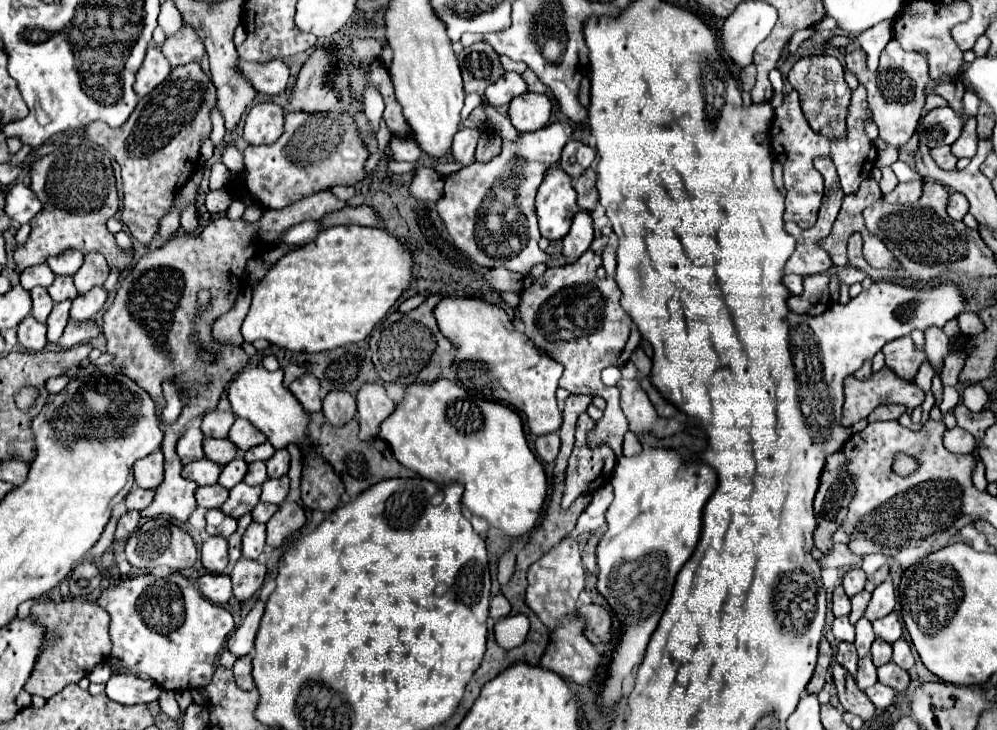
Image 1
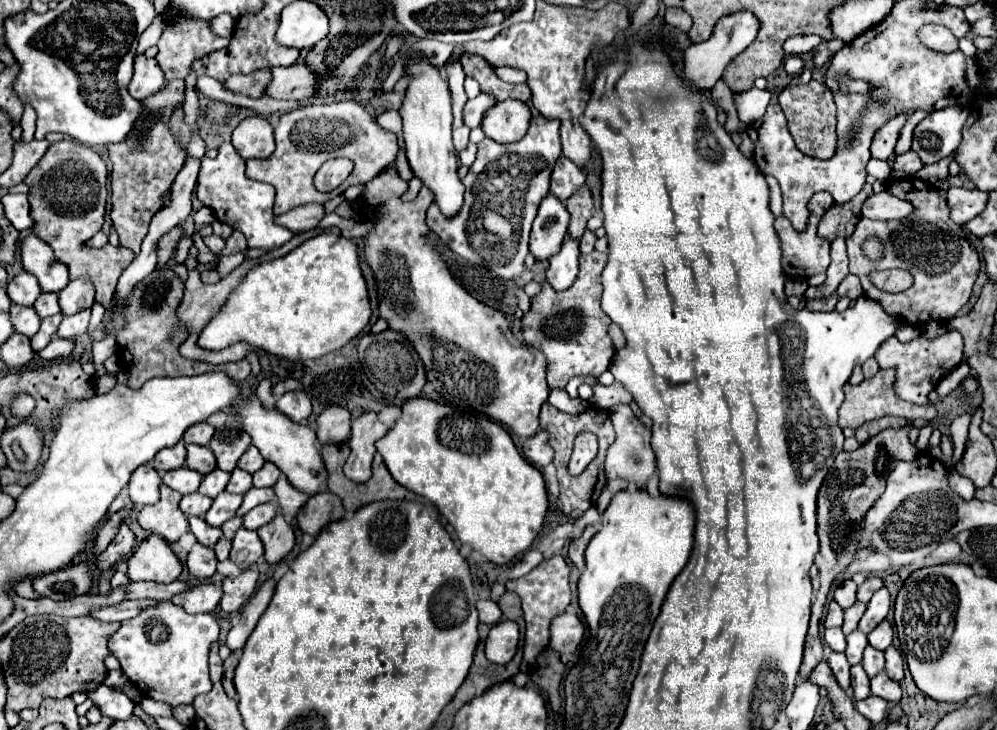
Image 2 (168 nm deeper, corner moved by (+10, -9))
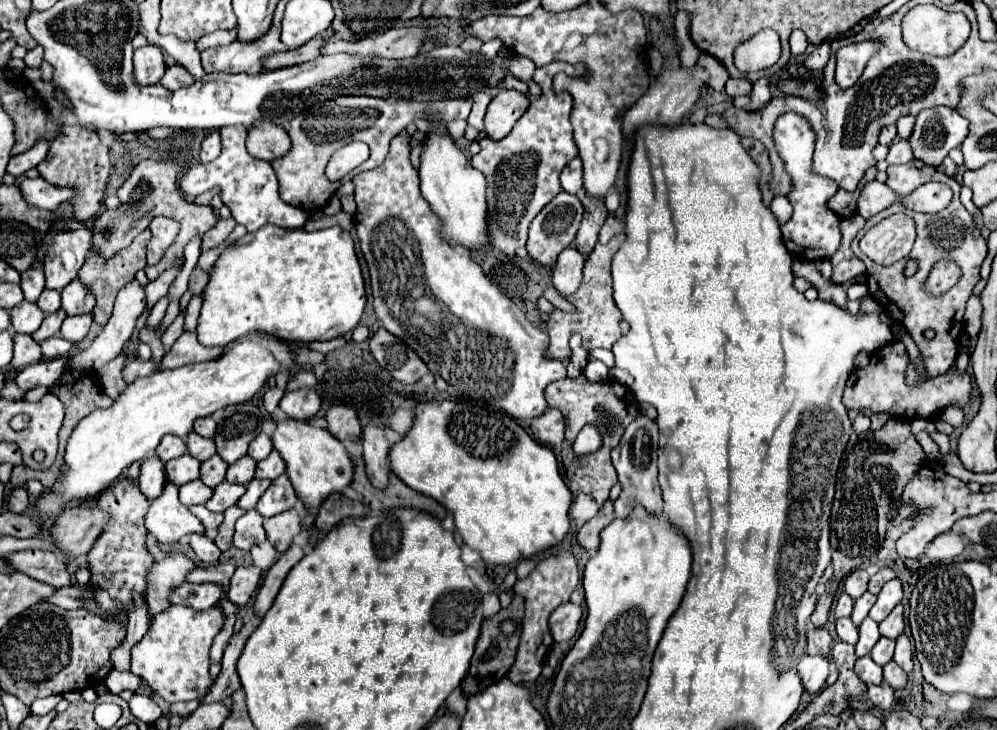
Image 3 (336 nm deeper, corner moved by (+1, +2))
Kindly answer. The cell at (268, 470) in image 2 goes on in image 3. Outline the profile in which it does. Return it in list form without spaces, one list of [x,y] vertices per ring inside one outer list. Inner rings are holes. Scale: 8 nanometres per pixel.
[[[273,451],[265,461],[257,463],[257,479],[277,479],[279,475],[285,473],[285,461],[281,459],[281,455],[277,451]]]

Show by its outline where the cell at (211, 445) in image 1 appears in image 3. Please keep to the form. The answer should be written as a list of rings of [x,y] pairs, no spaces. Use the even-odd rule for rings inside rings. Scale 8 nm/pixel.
[[[189,433],[187,437],[187,453],[193,455],[199,461],[207,461],[209,457],[213,457],[217,453],[215,449],[215,441],[213,439],[205,439],[197,433]]]

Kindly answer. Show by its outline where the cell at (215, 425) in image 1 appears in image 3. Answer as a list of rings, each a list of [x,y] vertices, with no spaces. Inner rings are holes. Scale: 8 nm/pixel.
[[[203,417],[203,419],[197,421],[197,425],[195,425],[195,433],[199,433],[201,437],[213,437],[215,427],[217,427],[217,423],[213,421],[213,417]]]

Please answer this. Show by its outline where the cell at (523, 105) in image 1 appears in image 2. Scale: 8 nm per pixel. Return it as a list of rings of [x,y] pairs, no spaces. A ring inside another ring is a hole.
[[[520,100],[496,102],[488,112],[484,112],[482,130],[488,138],[508,144],[520,140],[530,126],[530,108]]]

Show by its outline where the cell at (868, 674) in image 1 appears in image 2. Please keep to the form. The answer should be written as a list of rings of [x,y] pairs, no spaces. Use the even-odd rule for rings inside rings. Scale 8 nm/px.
[[[862,664],[852,666],[850,674],[852,674],[852,692],[854,692],[854,698],[856,698],[856,700],[868,698],[868,696],[870,696],[870,678],[868,678],[868,674],[864,672]]]

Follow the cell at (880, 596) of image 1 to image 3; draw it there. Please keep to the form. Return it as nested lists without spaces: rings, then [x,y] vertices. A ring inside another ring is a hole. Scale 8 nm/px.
[[[891,579],[891,581],[887,581],[885,585],[883,585],[883,589],[881,589],[881,593],[877,595],[877,603],[873,605],[873,609],[869,611],[869,617],[873,619],[873,621],[883,621],[891,611],[893,611],[893,607],[901,601],[901,597],[903,597],[903,593],[901,593],[901,581],[899,579]]]

